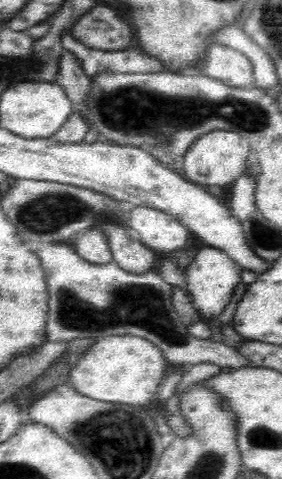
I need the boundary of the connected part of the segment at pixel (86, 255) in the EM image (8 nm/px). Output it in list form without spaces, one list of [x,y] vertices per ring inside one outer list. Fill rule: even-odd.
[[[96,227],[76,237],[74,249],[83,261],[98,265],[114,262],[105,233]]]

